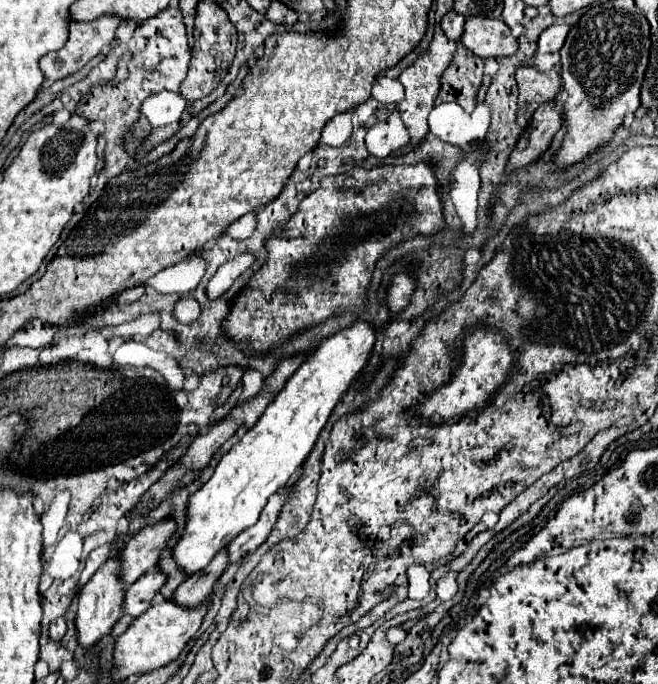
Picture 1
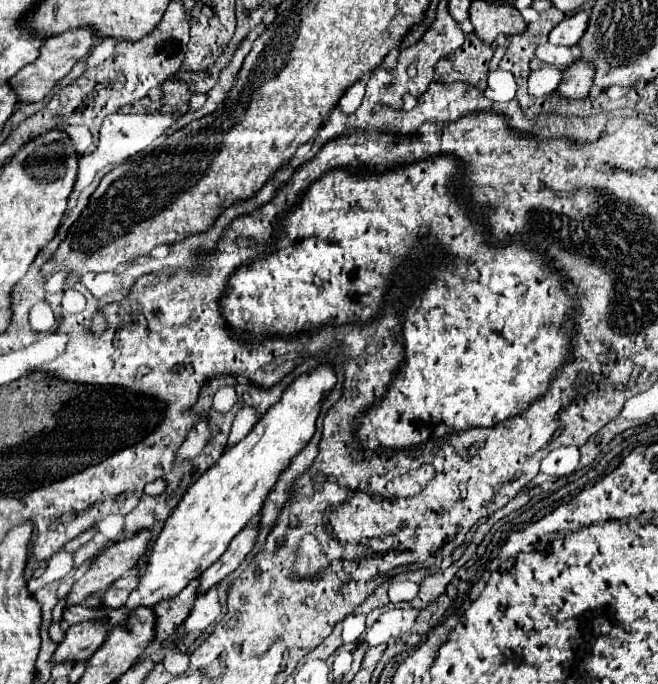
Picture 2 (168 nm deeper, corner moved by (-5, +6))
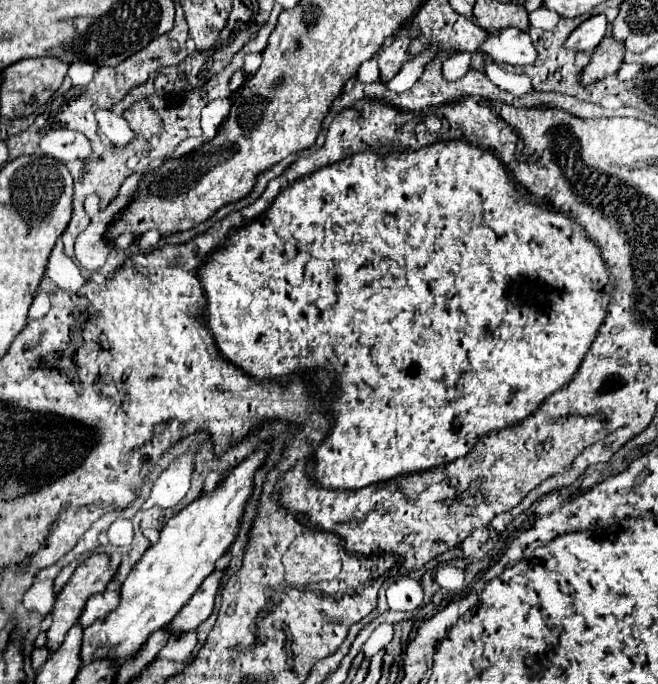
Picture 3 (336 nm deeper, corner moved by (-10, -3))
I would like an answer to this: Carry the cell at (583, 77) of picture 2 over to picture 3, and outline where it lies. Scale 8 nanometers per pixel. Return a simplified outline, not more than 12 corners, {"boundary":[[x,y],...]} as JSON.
{"boundary":[[606,36],[596,46],[580,84],[618,72],[624,48]]}

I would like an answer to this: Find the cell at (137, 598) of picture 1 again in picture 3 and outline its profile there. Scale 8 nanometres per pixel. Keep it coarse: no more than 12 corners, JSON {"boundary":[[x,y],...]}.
{"boundary":[[106,590],[88,600],[80,624],[86,628],[120,604],[120,592]]}

